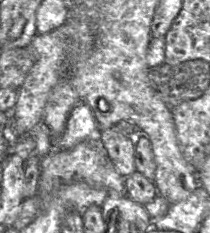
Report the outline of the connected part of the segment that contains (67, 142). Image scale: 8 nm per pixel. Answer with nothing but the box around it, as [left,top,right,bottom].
[52,103,99,149]

